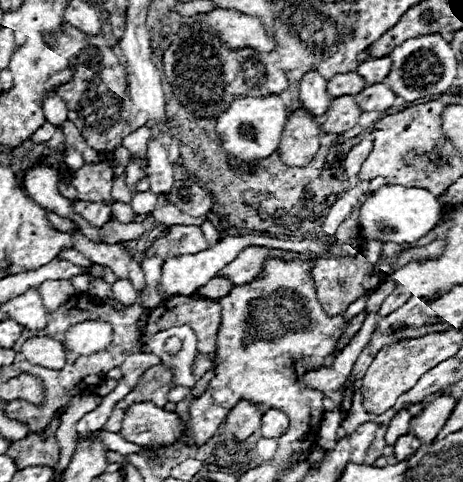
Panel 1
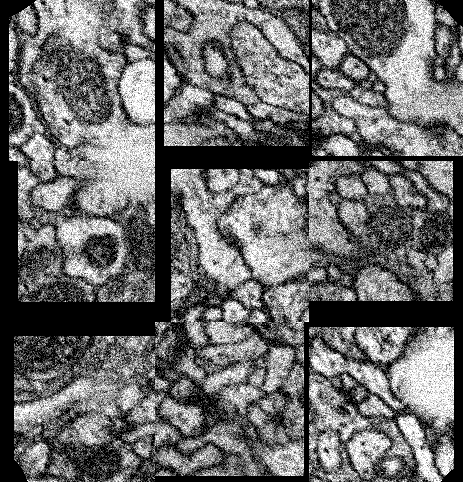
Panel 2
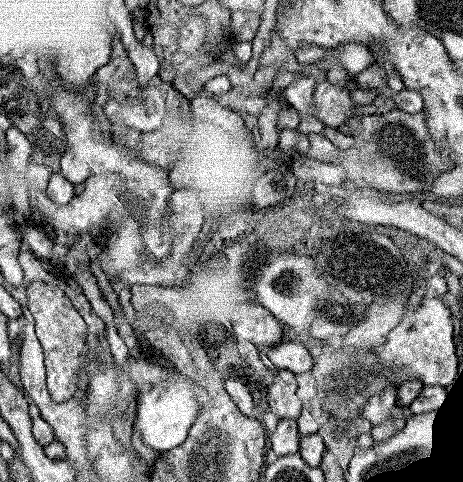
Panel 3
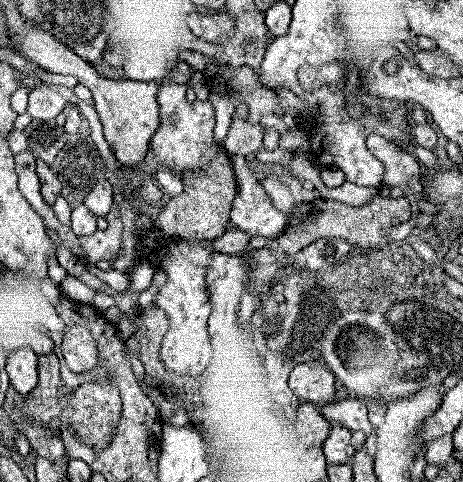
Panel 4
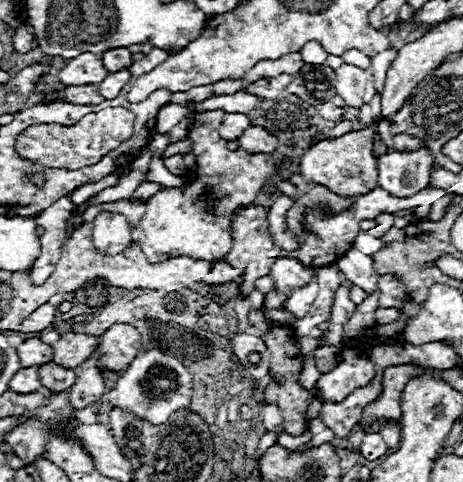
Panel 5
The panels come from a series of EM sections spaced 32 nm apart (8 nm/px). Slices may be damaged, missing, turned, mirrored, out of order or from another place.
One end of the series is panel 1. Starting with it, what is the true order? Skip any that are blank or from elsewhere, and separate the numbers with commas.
1, 3, 2, 5, 4

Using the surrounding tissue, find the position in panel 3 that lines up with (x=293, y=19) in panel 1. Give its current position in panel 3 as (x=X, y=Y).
(x=366, y=370)

